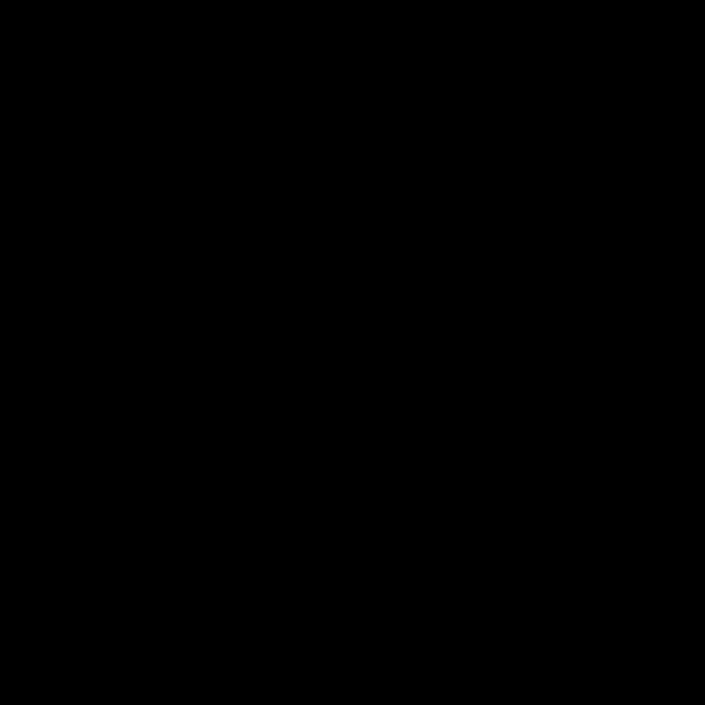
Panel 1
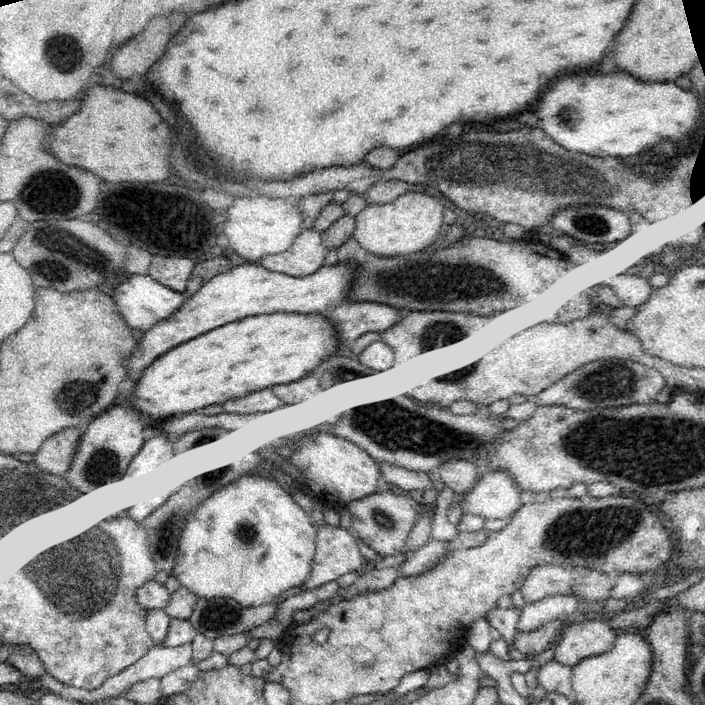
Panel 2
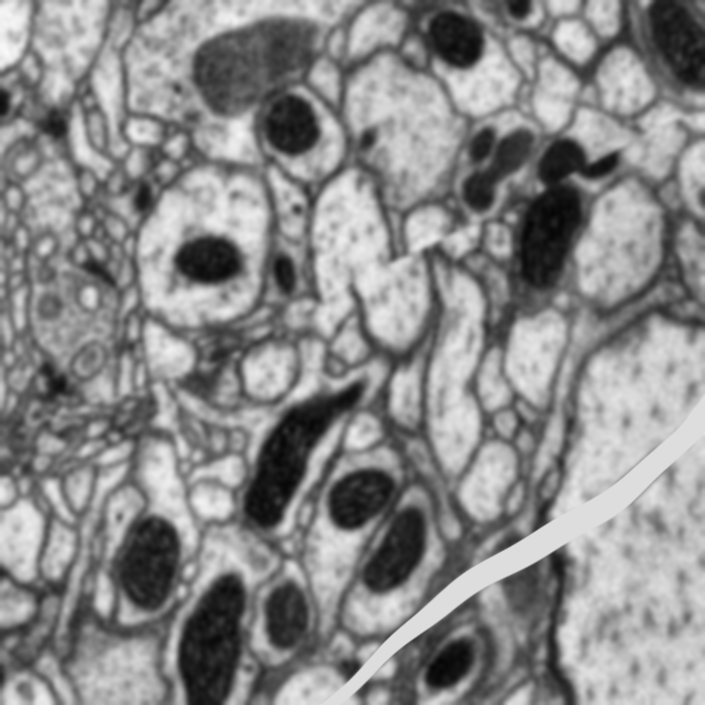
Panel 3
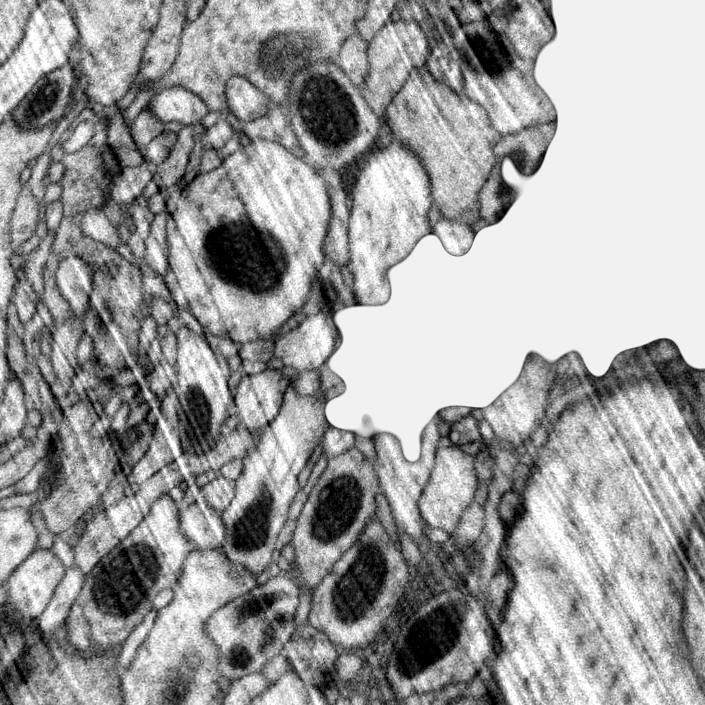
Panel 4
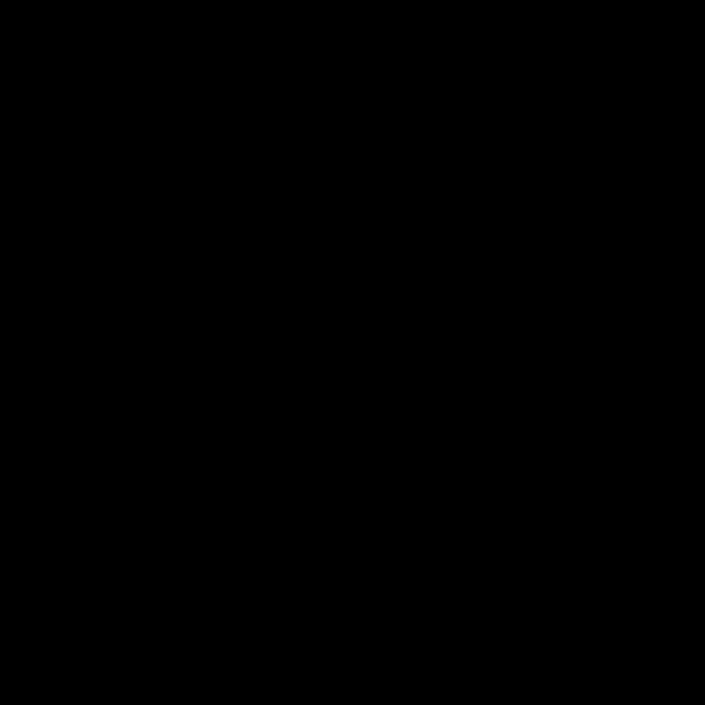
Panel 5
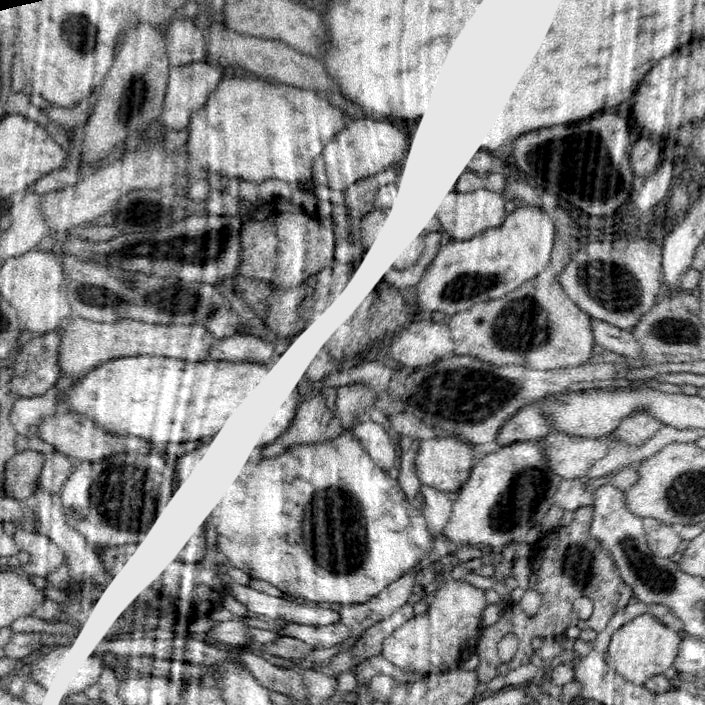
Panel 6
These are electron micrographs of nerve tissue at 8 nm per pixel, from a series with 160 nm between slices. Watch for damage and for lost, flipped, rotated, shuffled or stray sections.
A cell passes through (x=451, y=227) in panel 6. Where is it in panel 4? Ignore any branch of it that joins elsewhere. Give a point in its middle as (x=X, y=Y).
(x=450, y=488)

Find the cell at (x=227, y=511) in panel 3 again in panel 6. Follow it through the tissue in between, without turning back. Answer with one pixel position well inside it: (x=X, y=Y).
(x=640, y=427)

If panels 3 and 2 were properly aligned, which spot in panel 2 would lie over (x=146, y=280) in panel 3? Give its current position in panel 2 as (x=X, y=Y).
(x=288, y=594)

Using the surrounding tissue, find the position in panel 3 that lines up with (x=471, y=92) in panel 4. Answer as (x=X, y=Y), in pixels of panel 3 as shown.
(x=430, y=81)

